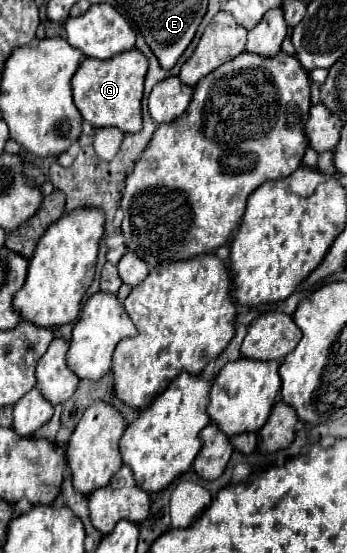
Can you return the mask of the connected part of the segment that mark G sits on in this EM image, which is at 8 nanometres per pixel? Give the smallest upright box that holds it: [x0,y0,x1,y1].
[71,49,147,133]

